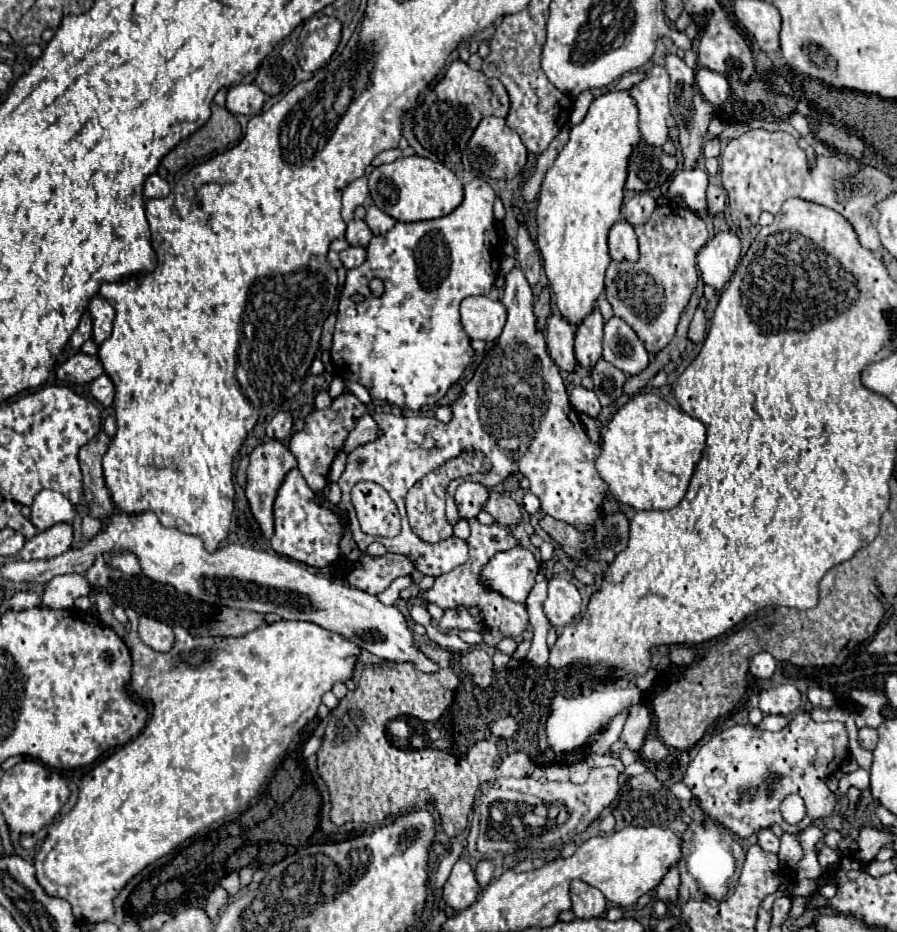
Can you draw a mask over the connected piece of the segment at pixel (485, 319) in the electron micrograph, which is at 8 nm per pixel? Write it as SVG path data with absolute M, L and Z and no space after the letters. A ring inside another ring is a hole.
M468 296L460 304L462 326L470 340L494 342L504 324L506 324L506 308L500 300L490 300L486 296Z

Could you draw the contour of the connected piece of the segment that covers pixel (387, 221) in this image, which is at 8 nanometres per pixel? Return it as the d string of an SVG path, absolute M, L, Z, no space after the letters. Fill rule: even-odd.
M368 206L366 208L368 212L366 212L366 224L368 224L368 228L372 230L372 234L376 236L376 234L386 234L394 224L396 224L396 220L394 218L390 218L388 214L384 214L380 208L376 208L376 206Z

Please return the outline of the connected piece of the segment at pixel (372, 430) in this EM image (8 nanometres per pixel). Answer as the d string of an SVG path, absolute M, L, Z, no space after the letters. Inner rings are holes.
M362 416L360 420L358 420L358 424L356 424L356 428L350 432L350 436L348 436L348 440L346 440L346 444L344 444L344 452L346 454L350 454L356 446L362 446L362 444L368 444L368 442L372 442L372 440L376 440L376 438L380 438L380 428L378 428L378 424L374 422L374 418L372 416Z

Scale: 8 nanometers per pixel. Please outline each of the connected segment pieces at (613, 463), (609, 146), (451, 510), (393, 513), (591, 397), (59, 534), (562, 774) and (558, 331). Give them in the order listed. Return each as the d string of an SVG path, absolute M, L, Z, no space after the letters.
M636 394L606 426L596 470L622 504L634 510L670 510L684 498L704 446L706 428L700 420L656 394Z
M610 90L608 94L596 96L586 118L578 126L572 126L568 144L542 180L538 206L538 248L544 258L544 270L550 280L554 302L562 316L574 326L594 310L596 300L604 292L604 274L612 260L608 254L608 232L612 224L620 220L620 206L628 176L628 158L632 156L632 150L638 146L638 142L640 130L636 102L632 102L628 90Z
M458 478L458 480L452 480L450 486L446 490L446 512L448 512L448 522L456 522L460 516L458 516L458 510L456 510L456 504L454 504L454 492L456 488L460 486L460 482L463 482L466 478Z
M358 482L352 488L352 504L356 508L360 526L366 534L376 536L398 536L400 534L400 512L390 494L376 482Z
M576 386L570 394L570 402L578 412L588 414L590 418L598 418L600 414L600 402L592 390L586 390L584 386Z
M56 524L44 532L38 532L34 538L26 540L24 548L18 552L22 560L48 560L64 554L72 544L72 526Z
M551 765L546 768L546 778L548 781L567 781L569 780L568 766Z
M550 316L546 324L546 344L552 360L560 366L560 370L574 372L574 326L570 326L562 316Z

